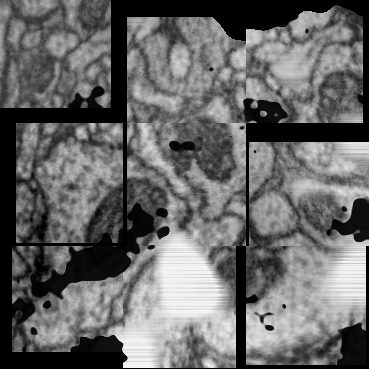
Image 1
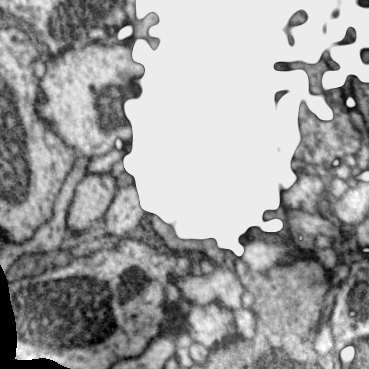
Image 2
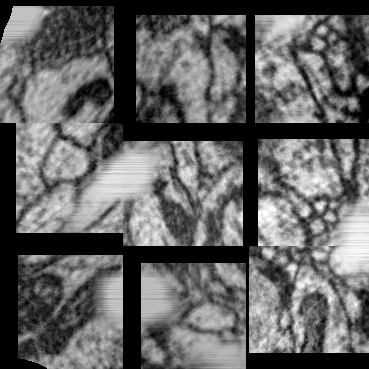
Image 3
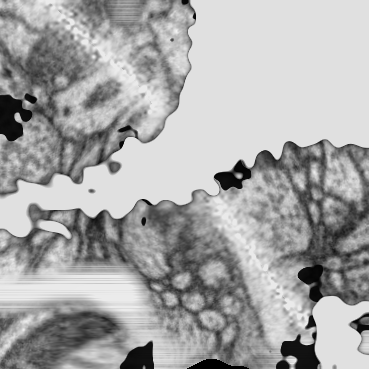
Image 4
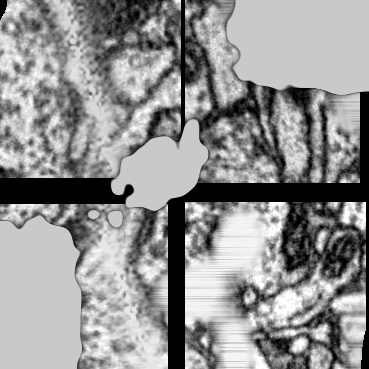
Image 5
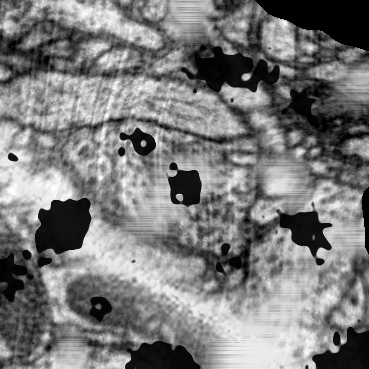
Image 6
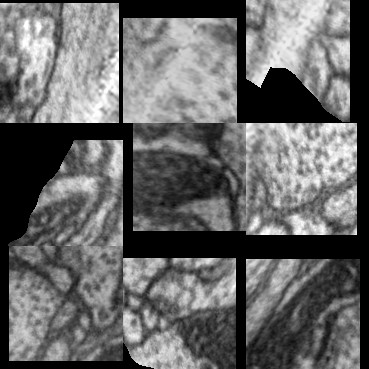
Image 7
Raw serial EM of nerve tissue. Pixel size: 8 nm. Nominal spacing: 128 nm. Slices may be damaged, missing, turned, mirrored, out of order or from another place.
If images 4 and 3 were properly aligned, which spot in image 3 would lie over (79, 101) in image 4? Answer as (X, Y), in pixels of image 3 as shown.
(64, 88)

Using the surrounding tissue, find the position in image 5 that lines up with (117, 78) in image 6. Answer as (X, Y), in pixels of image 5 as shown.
(316, 143)

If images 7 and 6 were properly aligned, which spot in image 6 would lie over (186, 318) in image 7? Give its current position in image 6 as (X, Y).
(11, 240)

